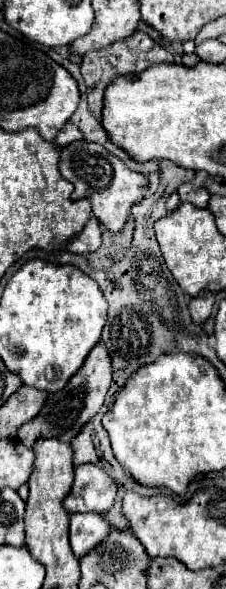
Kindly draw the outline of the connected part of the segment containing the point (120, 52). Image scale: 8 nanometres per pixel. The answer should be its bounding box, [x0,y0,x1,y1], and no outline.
[81,33,173,121]

